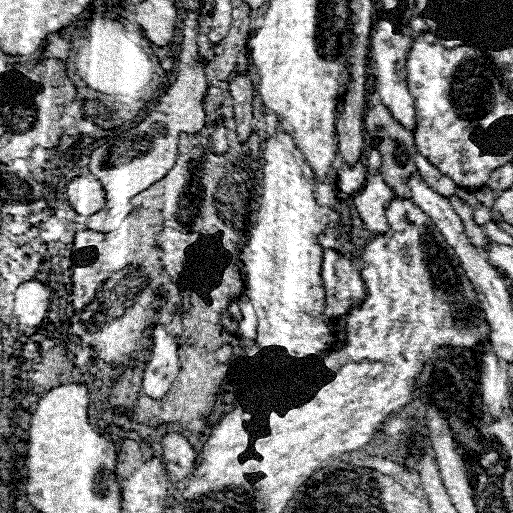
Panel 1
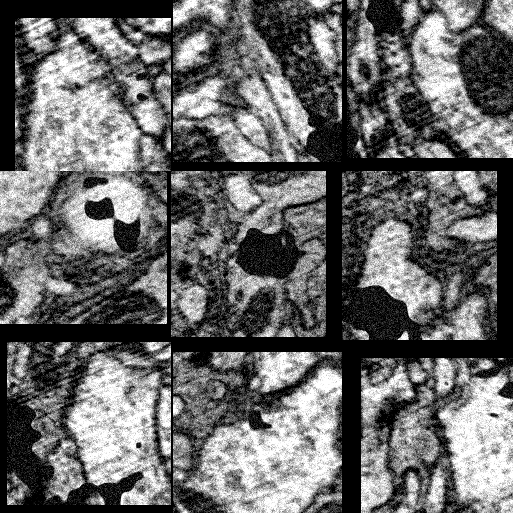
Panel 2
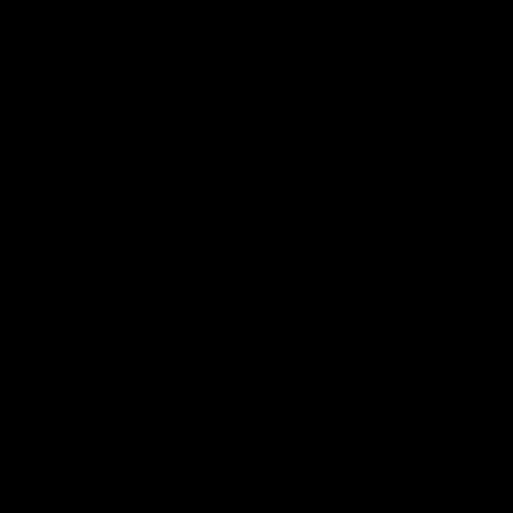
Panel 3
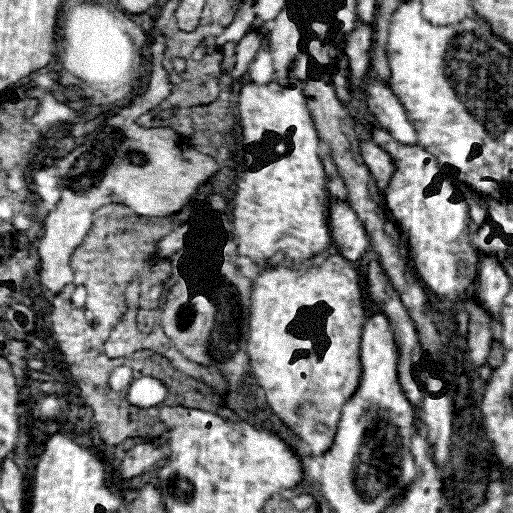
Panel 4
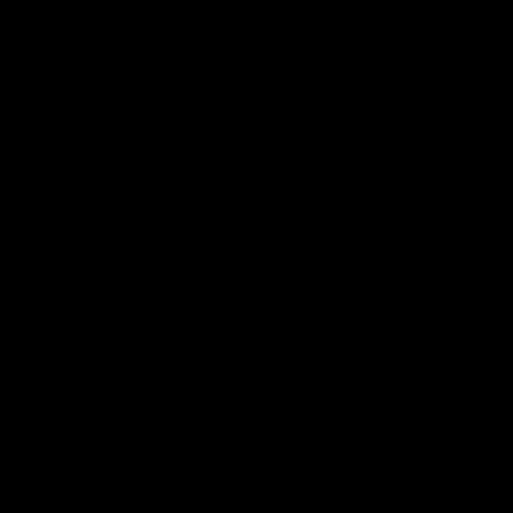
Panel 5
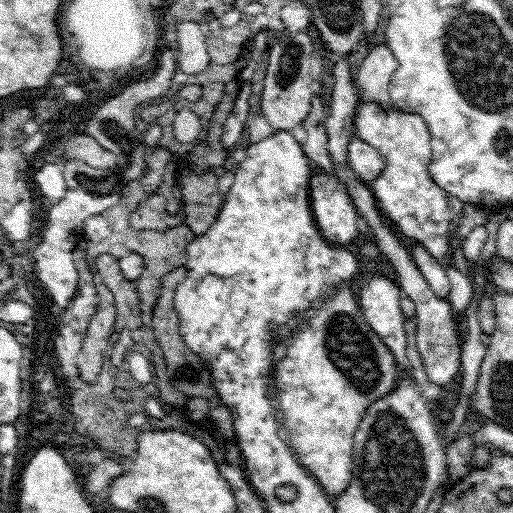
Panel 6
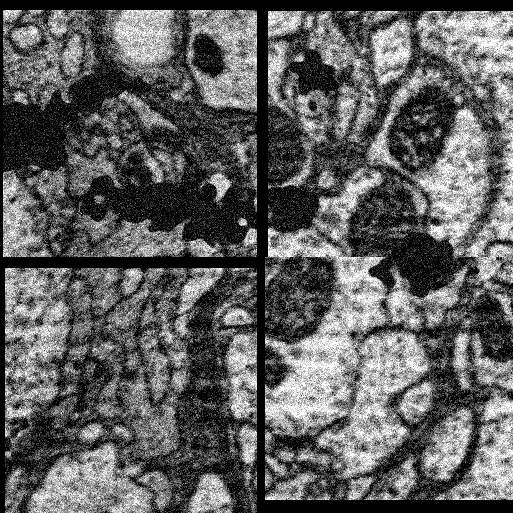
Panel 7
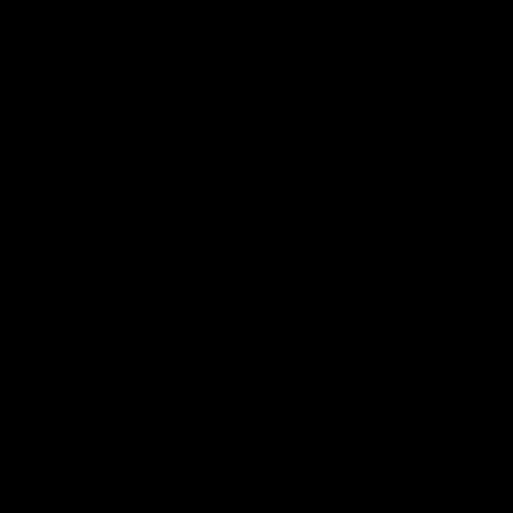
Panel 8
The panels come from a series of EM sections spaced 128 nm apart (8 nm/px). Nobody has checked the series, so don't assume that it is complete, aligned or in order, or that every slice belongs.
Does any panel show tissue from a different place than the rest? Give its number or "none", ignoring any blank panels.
none

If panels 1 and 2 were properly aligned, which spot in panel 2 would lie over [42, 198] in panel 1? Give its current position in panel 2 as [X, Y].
[206, 197]

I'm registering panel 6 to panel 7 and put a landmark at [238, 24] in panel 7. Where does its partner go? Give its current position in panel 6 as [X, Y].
[8, 7]

